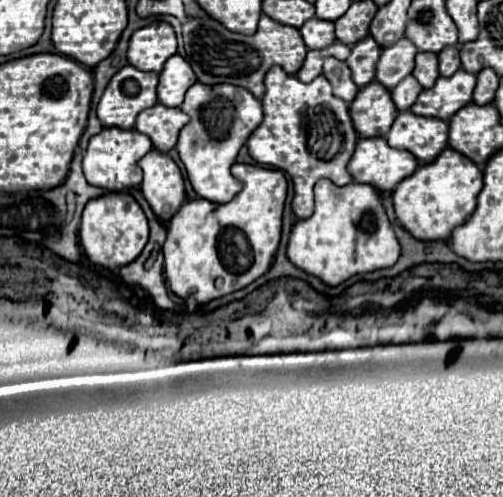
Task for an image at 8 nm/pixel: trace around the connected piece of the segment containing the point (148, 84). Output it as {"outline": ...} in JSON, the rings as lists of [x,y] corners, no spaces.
{"outline":[[[127,64],[123,66],[107,84],[99,106],[97,106],[97,118],[101,120],[103,126],[117,126],[117,128],[133,128],[135,118],[141,110],[151,108],[157,104],[157,74],[155,72],[141,72],[135,66]]]}

